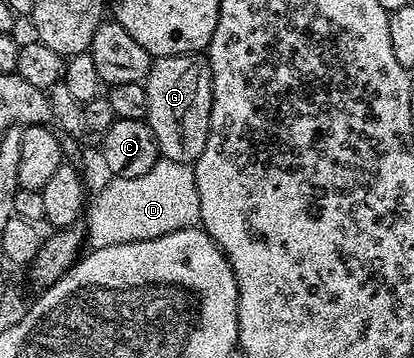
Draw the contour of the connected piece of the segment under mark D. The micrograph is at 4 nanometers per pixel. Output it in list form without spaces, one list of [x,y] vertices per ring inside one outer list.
[[[158,159],[155,167],[145,175],[138,175],[136,179],[123,179],[114,176],[97,193],[97,198],[90,200],[87,205],[87,245],[90,250],[111,247],[119,243],[135,243],[147,239],[159,239],[159,235],[167,235],[171,231],[194,228],[200,222],[199,215],[199,187],[195,187],[195,175],[192,165],[175,163]]]

